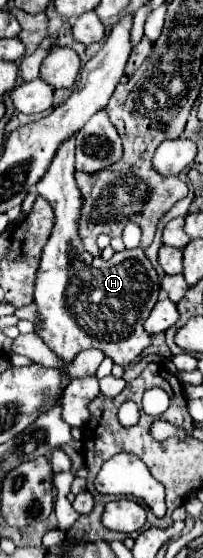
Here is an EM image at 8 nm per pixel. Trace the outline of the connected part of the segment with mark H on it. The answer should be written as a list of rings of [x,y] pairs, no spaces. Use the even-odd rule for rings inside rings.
[[[74,141],[60,145],[60,153],[56,153],[48,173],[42,177],[40,185],[36,185],[36,193],[44,197],[56,213],[56,225],[44,247],[40,269],[36,273],[34,303],[40,313],[38,335],[62,359],[72,359],[76,353],[92,347],[100,349],[116,365],[128,367],[146,347],[152,345],[152,337],[142,325],[158,301],[160,285],[156,269],[140,247],[114,253],[110,261],[92,257],[84,249],[78,233],[82,193],[74,179]]]

